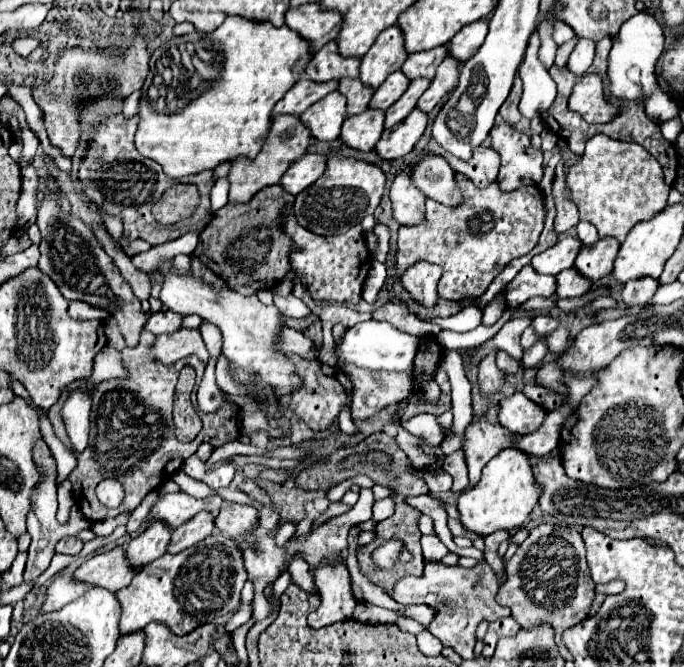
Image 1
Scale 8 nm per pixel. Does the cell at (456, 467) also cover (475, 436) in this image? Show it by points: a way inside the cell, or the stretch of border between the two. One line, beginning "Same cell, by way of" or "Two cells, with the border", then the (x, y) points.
Two cells, with the border (461, 449), (464, 450), (464, 459), (466, 459), (468, 479), (471, 486)

